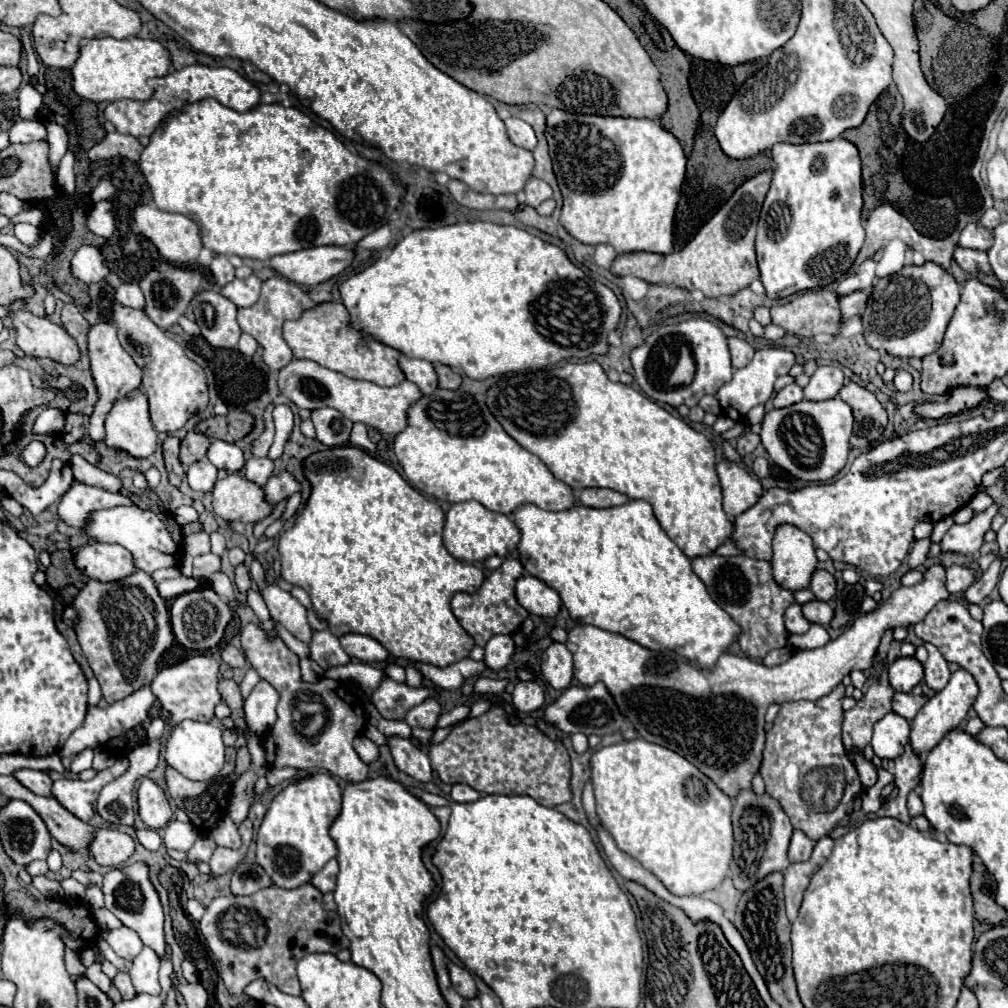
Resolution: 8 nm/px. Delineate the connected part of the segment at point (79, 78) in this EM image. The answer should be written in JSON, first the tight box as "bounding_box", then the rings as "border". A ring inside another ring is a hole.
{"bounding_box":[71,36,171,102],"border":[[[137,36],[115,40],[95,38],[81,40],[81,56],[71,68],[73,90],[93,102],[115,102],[115,100],[151,100],[153,88],[147,84],[149,78],[167,76],[171,70],[171,56],[157,40],[143,40]]]}

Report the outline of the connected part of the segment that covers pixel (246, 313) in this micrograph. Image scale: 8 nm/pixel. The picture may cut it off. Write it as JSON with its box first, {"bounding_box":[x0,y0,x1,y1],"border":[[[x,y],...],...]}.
{"bounding_box":[237,276,317,372],"border":[[[273,276],[263,282],[259,302],[249,308],[241,308],[237,314],[237,320],[239,320],[241,330],[245,334],[251,334],[263,346],[263,362],[269,366],[269,370],[279,372],[283,366],[287,366],[293,360],[293,352],[289,350],[287,342],[283,340],[283,322],[297,320],[305,310],[311,310],[315,306],[317,306],[317,302],[299,284],[295,284],[283,276]]]}

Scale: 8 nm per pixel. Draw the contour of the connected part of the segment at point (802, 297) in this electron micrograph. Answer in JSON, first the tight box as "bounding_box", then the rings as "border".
{"bounding_box":[771,288,843,336],"border":[[[827,288],[801,292],[793,296],[787,304],[773,306],[771,320],[793,336],[837,336],[843,322],[839,312],[839,296],[837,292]]]}

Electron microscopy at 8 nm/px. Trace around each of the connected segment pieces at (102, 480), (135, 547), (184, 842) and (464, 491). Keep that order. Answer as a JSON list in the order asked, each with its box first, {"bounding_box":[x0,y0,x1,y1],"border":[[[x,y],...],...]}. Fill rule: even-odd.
[{"bounding_box":[69,454,123,492],"border":[[[73,454],[71,456],[71,462],[69,462],[71,470],[73,470],[73,476],[75,480],[83,482],[83,484],[89,484],[89,486],[99,486],[103,490],[111,490],[111,492],[119,492],[123,486],[121,486],[121,480],[113,474],[107,474],[99,468],[95,468],[93,464],[89,464],[83,456],[79,454]]]},{"bounding_box":[85,506,179,574],"border":[[[117,506],[109,510],[99,510],[91,516],[91,522],[85,526],[85,530],[97,542],[113,542],[127,548],[133,554],[135,566],[147,574],[179,564],[179,558],[175,558],[177,544],[173,542],[171,534],[165,530],[157,514],[151,510],[141,510],[139,506]]]},{"bounding_box":[163,820,197,852],"border":[[[171,820],[165,828],[165,836],[163,836],[163,844],[167,848],[175,848],[175,850],[183,850],[187,852],[197,840],[197,830],[193,824],[189,822],[179,822],[179,820]]]},{"bounding_box":[393,388,577,516],"border":[[[437,388],[433,394],[423,396],[409,408],[409,426],[401,434],[397,434],[393,442],[393,452],[415,490],[433,496],[437,500],[445,500],[449,504],[477,500],[487,510],[507,516],[513,514],[515,508],[523,504],[535,504],[551,512],[571,510],[577,504],[567,484],[555,480],[549,468],[535,454],[519,446],[511,436],[507,436],[503,426],[495,420],[495,416],[491,416],[485,404],[485,396],[471,396],[471,394],[459,396],[443,388]]]}]

